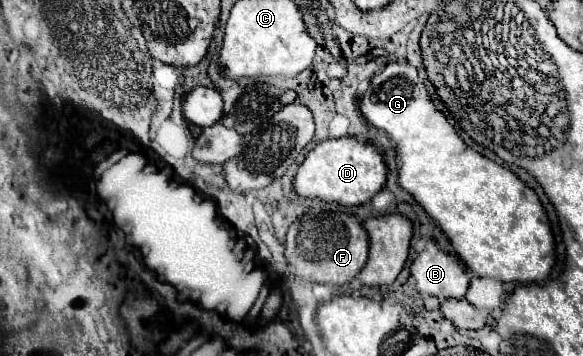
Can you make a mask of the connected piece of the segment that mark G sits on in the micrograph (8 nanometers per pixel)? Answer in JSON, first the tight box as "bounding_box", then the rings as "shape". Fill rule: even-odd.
{"bounding_box":[359,63,555,283],"shape":[[[403,63],[403,67],[385,65],[377,75],[373,75],[365,95],[359,97],[359,109],[369,125],[383,129],[391,137],[399,157],[401,189],[411,193],[423,211],[439,225],[467,269],[475,271],[479,277],[491,277],[503,283],[543,281],[549,275],[555,263],[553,231],[537,195],[509,169],[479,155],[463,143],[443,113],[431,105],[431,99],[425,91],[425,85],[419,81],[415,67],[407,63]]]}

